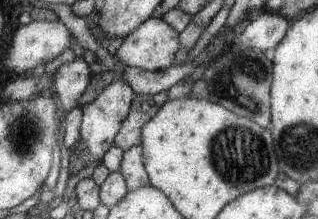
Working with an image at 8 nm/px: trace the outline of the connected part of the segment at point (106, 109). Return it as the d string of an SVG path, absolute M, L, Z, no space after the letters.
M118 76L108 86L105 86L91 103L82 106L83 115L79 140L72 148L69 158L69 170L72 173L70 176L76 174L87 162L101 160L107 153L107 150L114 144L116 134L122 128L124 118L130 113L131 102L135 97L135 91L127 78Z

